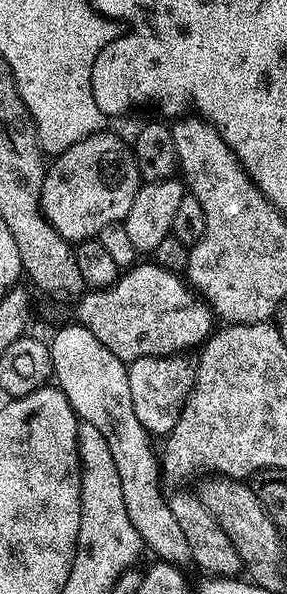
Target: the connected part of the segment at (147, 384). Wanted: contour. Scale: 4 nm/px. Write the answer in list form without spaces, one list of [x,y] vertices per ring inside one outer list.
[[[175,354],[173,356],[149,356],[148,358],[136,358],[129,361],[128,386],[132,386],[132,406],[136,409],[136,418],[140,418],[140,426],[150,431],[151,437],[165,438],[176,426],[176,422],[182,413],[182,407],[186,405],[186,399],[194,391],[194,374],[196,364],[189,355]]]

